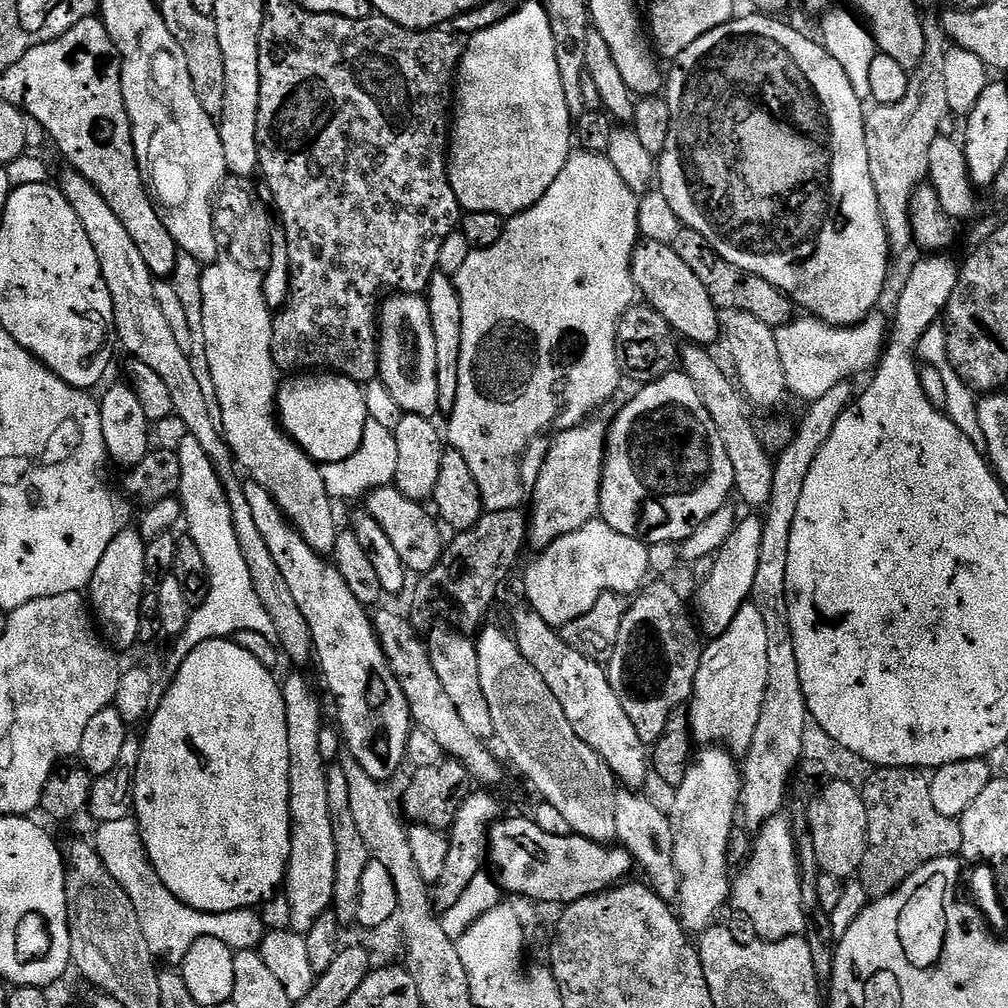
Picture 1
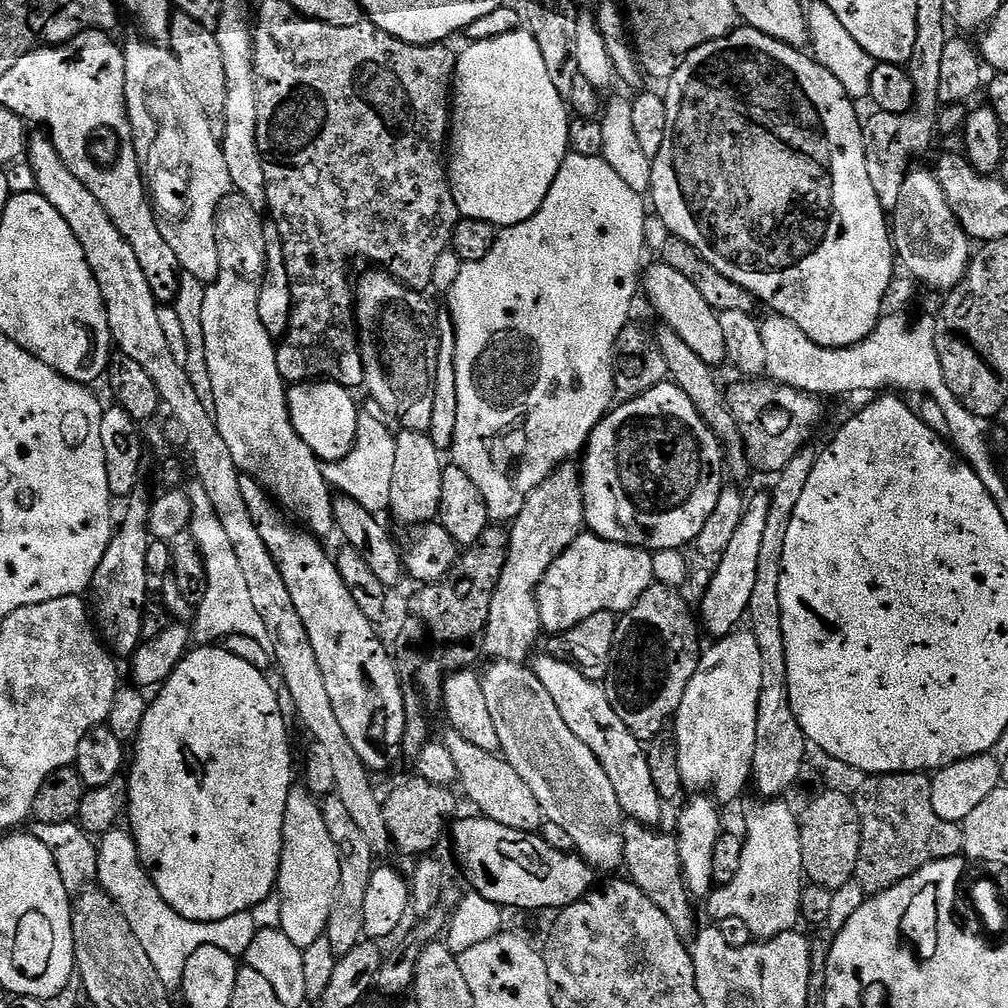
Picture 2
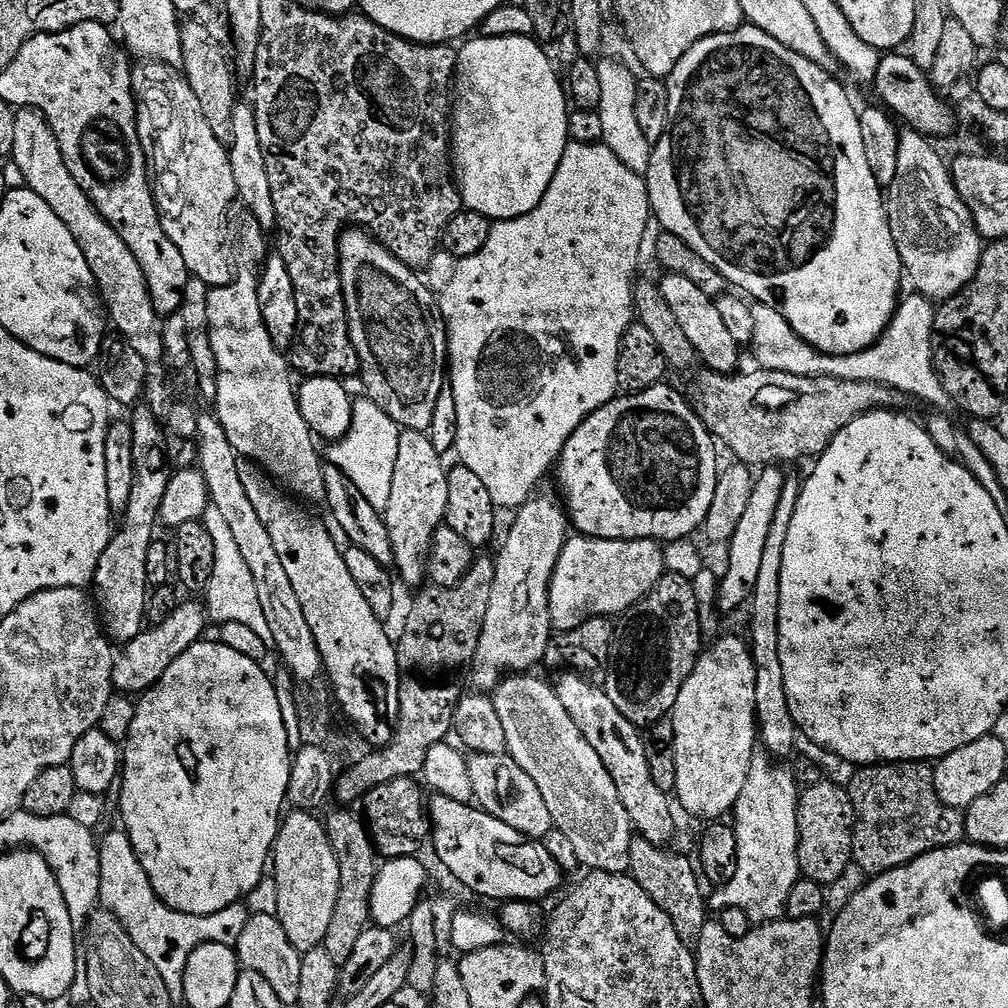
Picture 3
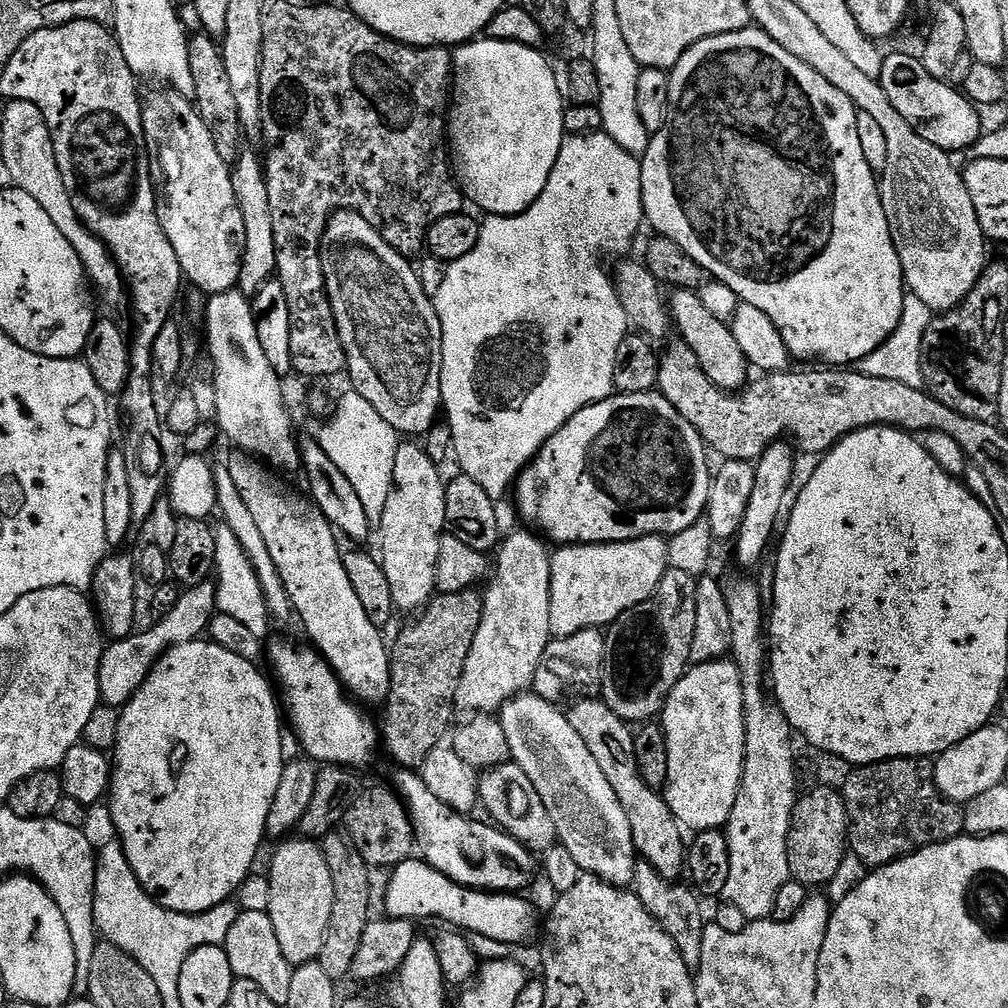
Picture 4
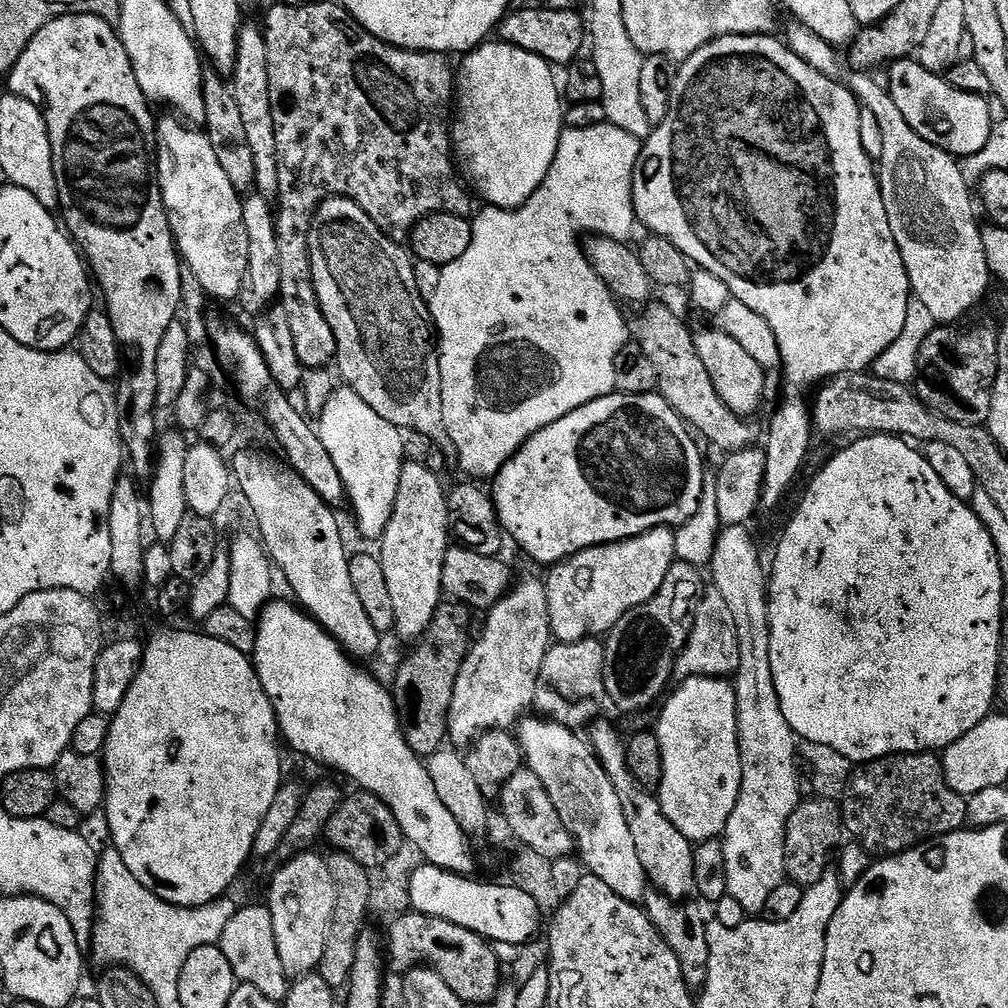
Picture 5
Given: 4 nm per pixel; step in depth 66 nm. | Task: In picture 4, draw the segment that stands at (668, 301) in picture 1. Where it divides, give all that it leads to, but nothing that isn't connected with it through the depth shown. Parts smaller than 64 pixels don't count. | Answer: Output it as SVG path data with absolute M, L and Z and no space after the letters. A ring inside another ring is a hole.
M677 289L673 300L670 300L670 314L676 330L679 330L681 341L690 346L697 355L699 365L708 378L725 390L736 390L747 385L750 380L750 365L746 354L738 345L736 335L731 327L717 318L704 307L699 293L691 289Z

